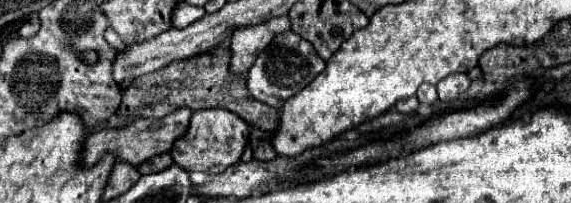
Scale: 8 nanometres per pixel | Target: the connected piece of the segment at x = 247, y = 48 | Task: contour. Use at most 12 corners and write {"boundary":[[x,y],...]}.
{"boundary":[[288,16],[232,34],[230,70],[246,74],[276,34],[290,30]]}

